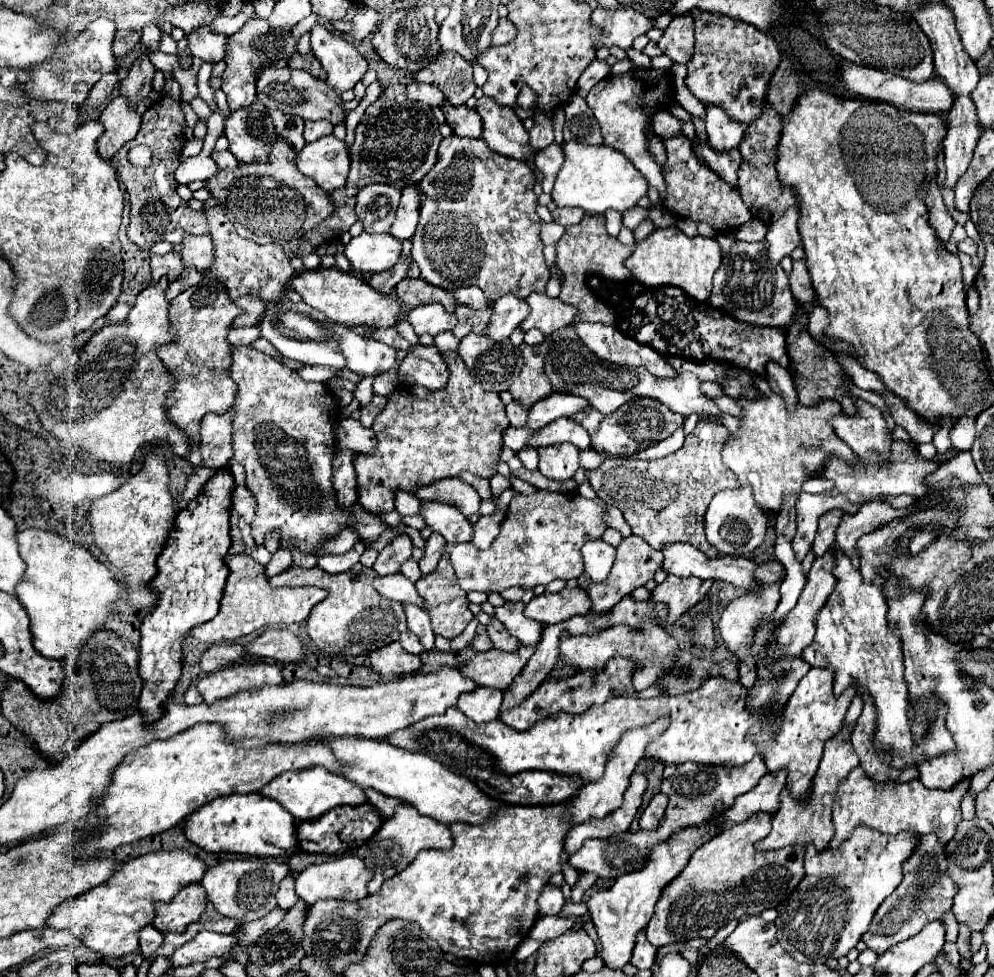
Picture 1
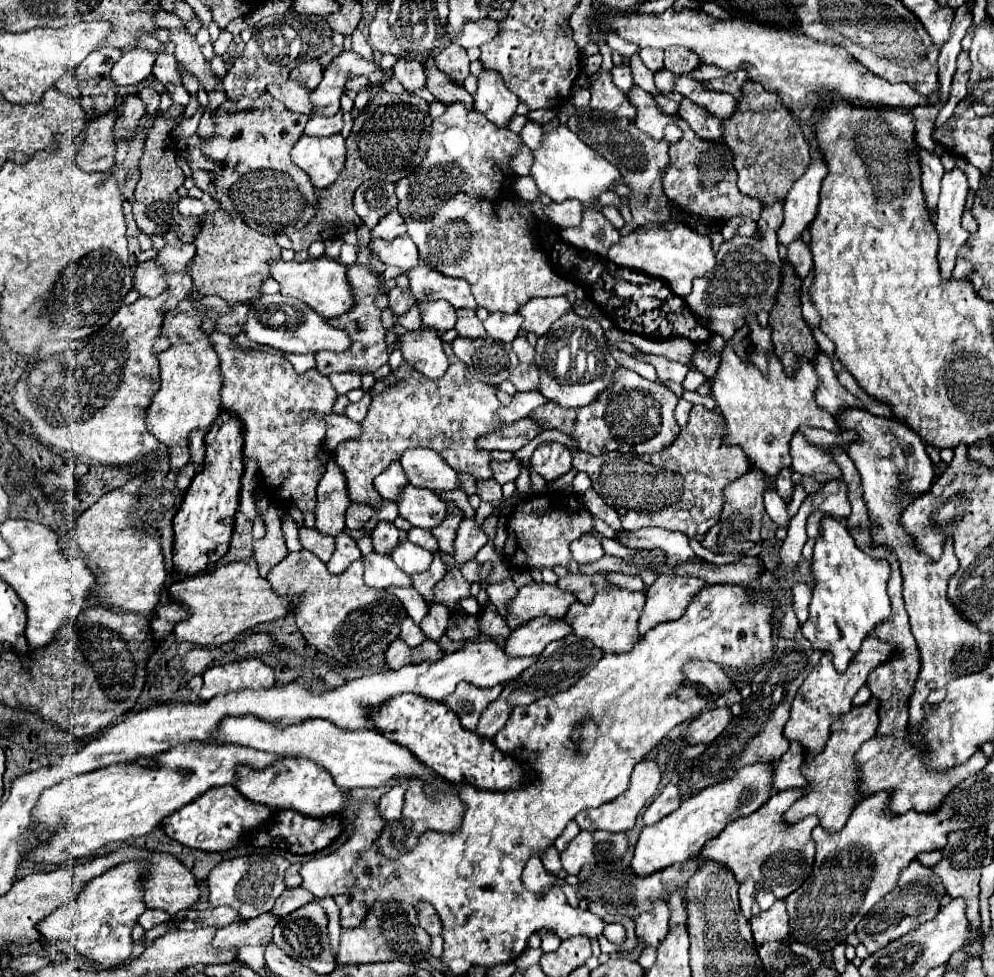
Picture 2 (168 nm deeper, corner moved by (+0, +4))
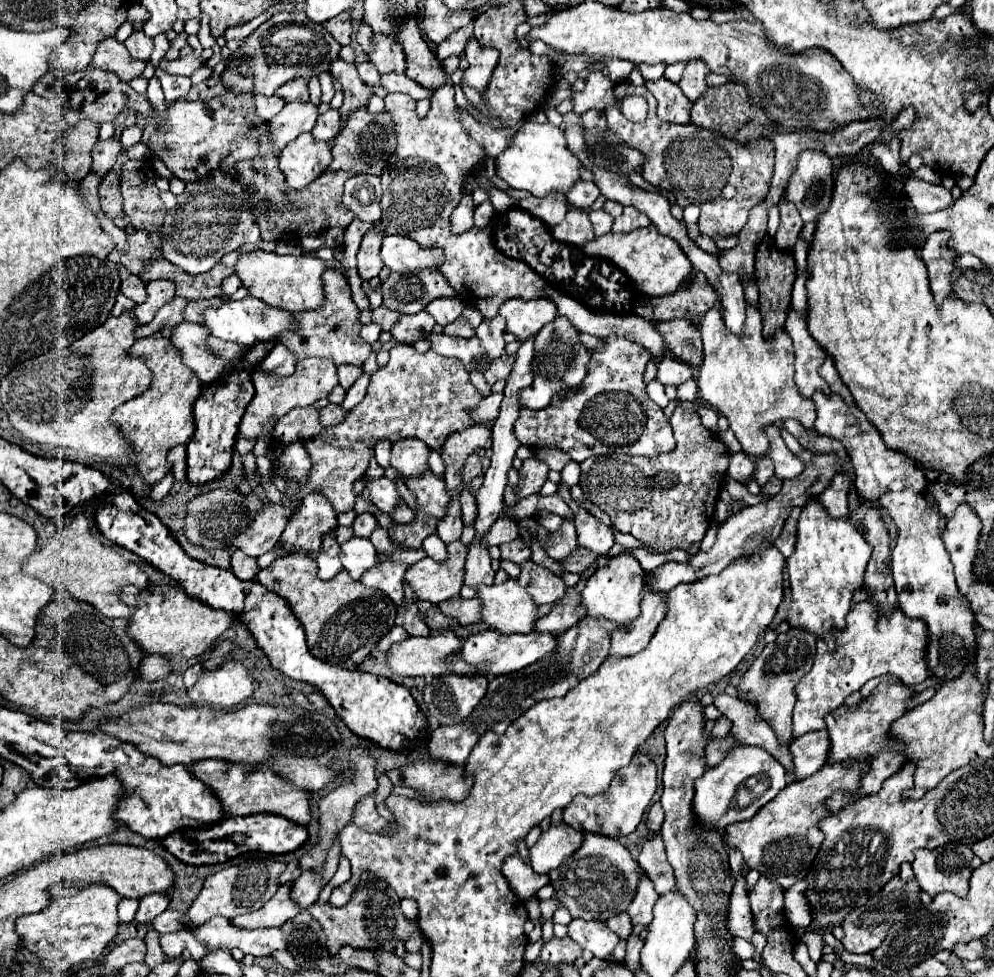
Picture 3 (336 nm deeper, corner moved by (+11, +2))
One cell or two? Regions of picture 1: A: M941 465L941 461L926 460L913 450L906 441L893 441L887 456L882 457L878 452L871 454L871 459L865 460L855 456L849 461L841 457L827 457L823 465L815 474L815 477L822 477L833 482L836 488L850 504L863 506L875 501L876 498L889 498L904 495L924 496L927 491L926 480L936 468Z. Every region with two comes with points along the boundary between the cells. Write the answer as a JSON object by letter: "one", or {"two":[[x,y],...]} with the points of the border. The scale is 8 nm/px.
{"A":"one"}

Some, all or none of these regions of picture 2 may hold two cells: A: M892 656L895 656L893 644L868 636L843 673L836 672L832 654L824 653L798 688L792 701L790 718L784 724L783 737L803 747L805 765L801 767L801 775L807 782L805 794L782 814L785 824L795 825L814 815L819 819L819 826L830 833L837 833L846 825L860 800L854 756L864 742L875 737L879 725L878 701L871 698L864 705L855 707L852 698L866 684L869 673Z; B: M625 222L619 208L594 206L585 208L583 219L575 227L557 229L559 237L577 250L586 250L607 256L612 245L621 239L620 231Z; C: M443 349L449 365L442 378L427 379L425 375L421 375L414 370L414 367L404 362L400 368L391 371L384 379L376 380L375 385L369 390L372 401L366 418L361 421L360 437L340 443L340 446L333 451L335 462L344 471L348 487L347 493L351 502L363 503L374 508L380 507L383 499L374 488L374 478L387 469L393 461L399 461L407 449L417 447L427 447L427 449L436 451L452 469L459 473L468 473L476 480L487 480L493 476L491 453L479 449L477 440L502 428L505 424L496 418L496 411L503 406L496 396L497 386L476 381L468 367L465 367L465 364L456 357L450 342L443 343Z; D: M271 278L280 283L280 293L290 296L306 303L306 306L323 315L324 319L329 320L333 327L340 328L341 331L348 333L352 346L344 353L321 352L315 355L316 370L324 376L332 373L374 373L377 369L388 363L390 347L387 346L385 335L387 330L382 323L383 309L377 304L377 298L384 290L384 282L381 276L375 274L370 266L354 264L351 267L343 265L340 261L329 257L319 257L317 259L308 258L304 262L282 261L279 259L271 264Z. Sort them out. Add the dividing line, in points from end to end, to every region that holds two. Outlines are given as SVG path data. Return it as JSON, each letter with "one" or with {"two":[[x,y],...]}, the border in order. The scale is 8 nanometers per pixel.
{"A":{"two":[[852,705],[830,727],[830,732],[823,749],[805,765]]},"B":{"two":[[599,207],[598,209],[603,216],[619,231]]},"C":"one","D":{"two":[[348,267],[345,275],[353,292],[353,306],[346,312],[329,320]]}}

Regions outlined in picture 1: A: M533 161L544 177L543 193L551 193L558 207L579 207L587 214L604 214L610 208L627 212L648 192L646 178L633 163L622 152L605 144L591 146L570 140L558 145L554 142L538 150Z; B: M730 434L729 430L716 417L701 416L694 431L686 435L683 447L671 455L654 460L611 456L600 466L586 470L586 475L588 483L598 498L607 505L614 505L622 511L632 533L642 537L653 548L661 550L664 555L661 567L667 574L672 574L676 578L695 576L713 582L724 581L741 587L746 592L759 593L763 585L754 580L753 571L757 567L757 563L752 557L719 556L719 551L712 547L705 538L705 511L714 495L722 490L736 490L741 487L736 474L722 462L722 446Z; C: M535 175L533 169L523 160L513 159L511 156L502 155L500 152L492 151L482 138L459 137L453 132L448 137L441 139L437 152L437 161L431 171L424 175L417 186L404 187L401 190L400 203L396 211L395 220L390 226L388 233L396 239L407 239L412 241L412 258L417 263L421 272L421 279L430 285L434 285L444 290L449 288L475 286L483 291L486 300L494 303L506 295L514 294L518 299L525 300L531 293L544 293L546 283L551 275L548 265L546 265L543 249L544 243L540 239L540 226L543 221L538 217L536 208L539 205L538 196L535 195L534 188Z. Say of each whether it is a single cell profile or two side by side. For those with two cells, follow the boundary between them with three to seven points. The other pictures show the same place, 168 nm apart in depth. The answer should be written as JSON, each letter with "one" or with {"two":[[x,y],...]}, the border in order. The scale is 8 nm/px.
{"A":{"two":[[562,145],[563,160],[556,172],[551,192]]},"B":{"two":[[661,549],[666,543],[680,541],[691,543],[710,558],[718,556]]},"C":{"two":[[417,186],[416,190],[421,199],[418,205],[418,220],[411,239]]}}

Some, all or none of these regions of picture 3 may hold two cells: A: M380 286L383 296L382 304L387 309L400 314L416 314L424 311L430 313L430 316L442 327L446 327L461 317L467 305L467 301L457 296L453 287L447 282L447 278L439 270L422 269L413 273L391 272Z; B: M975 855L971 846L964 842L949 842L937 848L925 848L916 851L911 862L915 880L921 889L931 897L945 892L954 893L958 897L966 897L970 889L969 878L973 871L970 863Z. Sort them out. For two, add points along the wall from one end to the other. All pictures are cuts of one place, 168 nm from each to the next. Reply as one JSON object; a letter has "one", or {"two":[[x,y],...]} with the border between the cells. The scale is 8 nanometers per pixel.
{"A":{"two":[[456,296],[440,296],[433,299],[424,310]]},"B":"one"}

